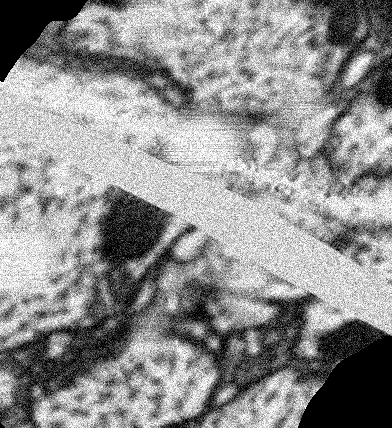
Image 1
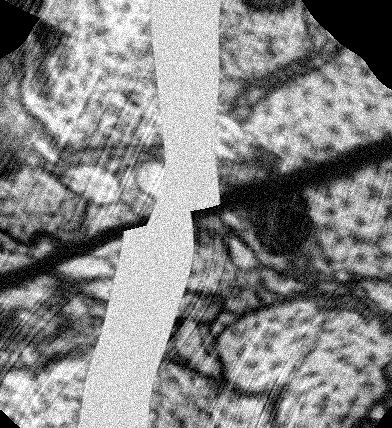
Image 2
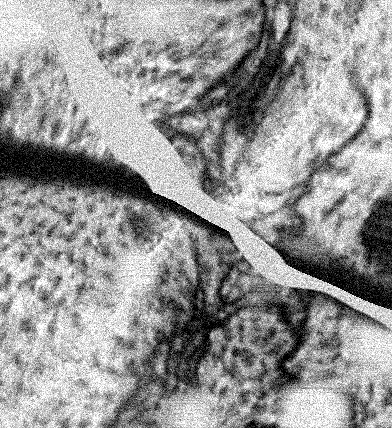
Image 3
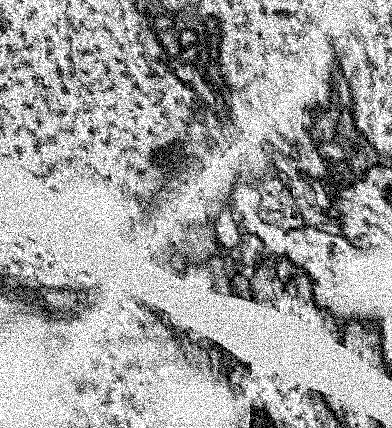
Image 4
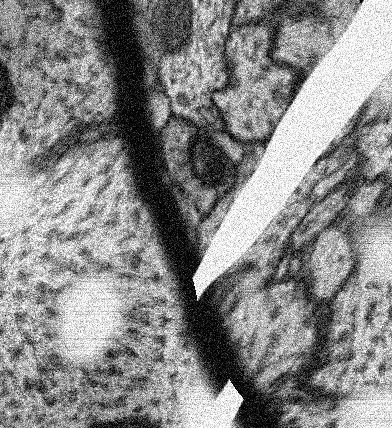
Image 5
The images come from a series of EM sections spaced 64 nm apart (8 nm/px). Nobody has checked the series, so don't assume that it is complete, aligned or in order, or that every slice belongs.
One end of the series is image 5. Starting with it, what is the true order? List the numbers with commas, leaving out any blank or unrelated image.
5, 2, 1, 4, 3

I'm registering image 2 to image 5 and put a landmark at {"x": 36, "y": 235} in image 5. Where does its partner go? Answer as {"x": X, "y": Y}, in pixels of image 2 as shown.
{"x": 332, "y": 142}

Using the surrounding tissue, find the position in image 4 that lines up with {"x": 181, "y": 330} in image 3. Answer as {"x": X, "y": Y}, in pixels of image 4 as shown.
{"x": 203, "y": 102}

